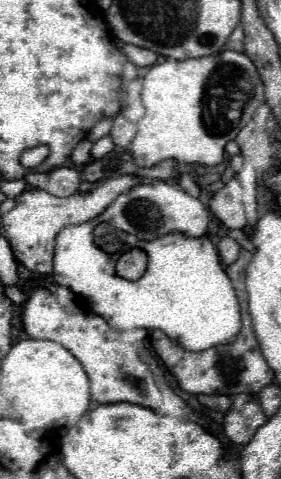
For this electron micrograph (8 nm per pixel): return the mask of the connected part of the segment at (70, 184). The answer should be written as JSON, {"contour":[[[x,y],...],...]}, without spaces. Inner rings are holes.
{"contour":[[[62,166],[62,168],[54,168],[50,172],[44,172],[44,174],[26,174],[24,180],[32,186],[32,188],[42,188],[54,196],[70,196],[78,190],[80,186],[80,172],[76,168],[68,168],[68,166]]]}

